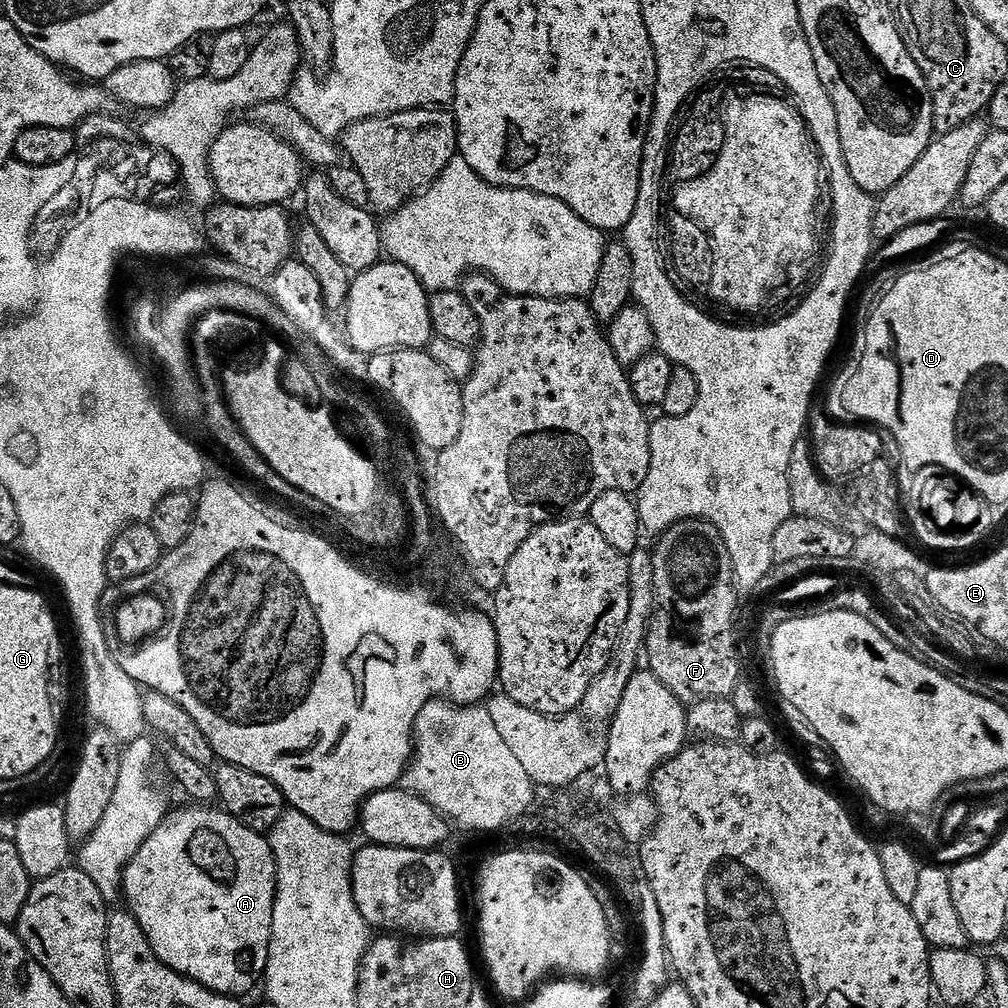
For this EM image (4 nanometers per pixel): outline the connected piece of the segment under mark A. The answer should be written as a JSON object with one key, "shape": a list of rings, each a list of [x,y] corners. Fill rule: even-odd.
{"shape":[[[187,806],[181,812],[165,815],[164,821],[142,842],[142,850],[134,854],[134,858],[126,866],[124,871],[123,903],[127,911],[138,922],[138,926],[146,934],[154,954],[170,970],[174,970],[180,976],[187,976],[189,980],[195,980],[204,988],[211,988],[213,992],[220,992],[223,996],[244,998],[244,995],[252,987],[261,983],[266,962],[270,954],[270,942],[272,941],[272,909],[276,901],[276,860],[272,856],[272,846],[267,835],[250,830],[242,826],[228,812],[216,806]]]}

